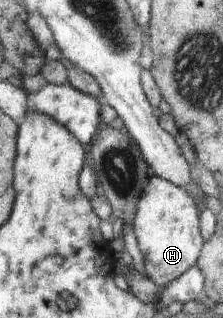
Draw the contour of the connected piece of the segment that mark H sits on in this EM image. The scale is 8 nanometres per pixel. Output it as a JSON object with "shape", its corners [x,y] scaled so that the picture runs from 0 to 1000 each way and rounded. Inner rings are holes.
{"shape":[[[682,547],[673,582],[619,632],[596,714],[646,802],[650,858],[717,903],[776,893],[901,814],[928,758],[915,758],[906,739],[897,670],[901,657],[865,610],[776,569]]]}

